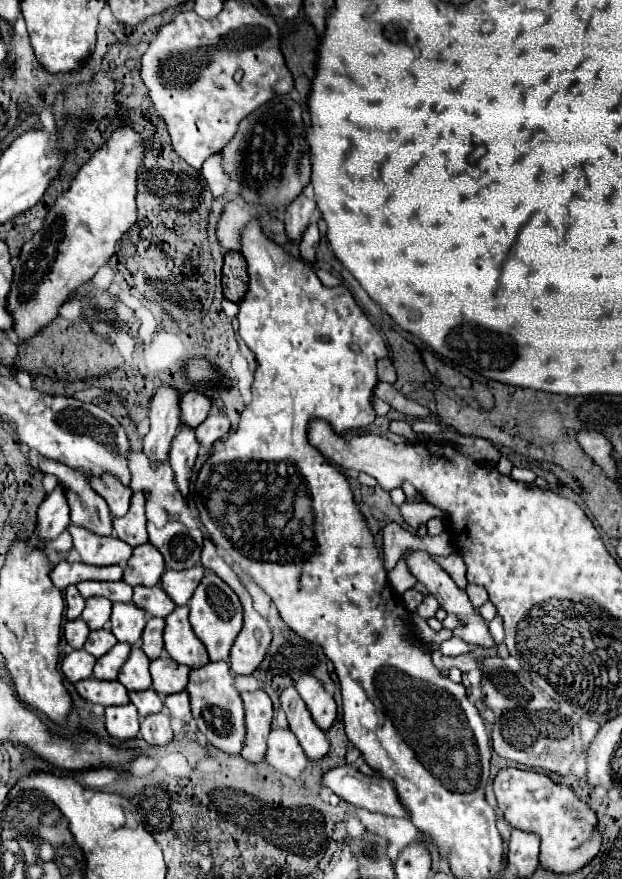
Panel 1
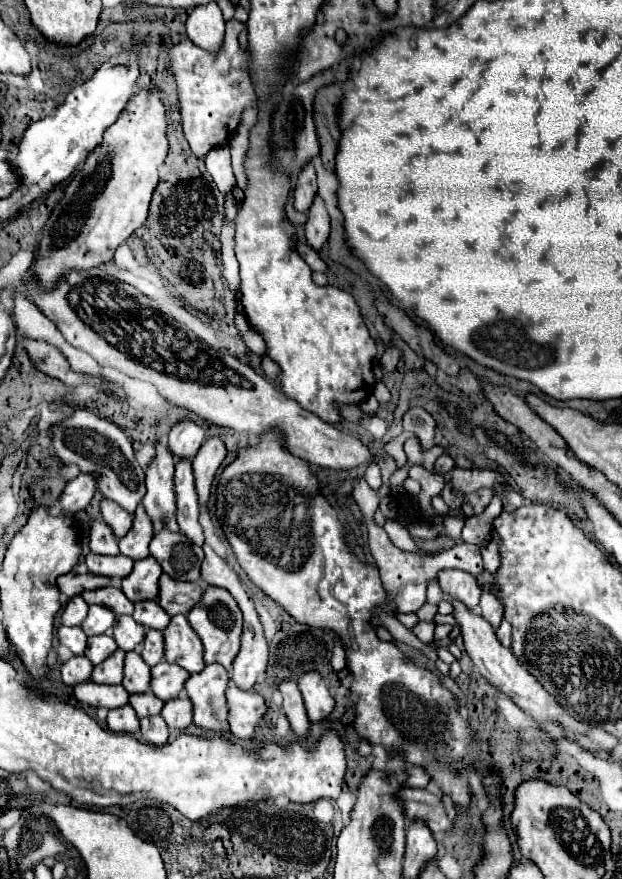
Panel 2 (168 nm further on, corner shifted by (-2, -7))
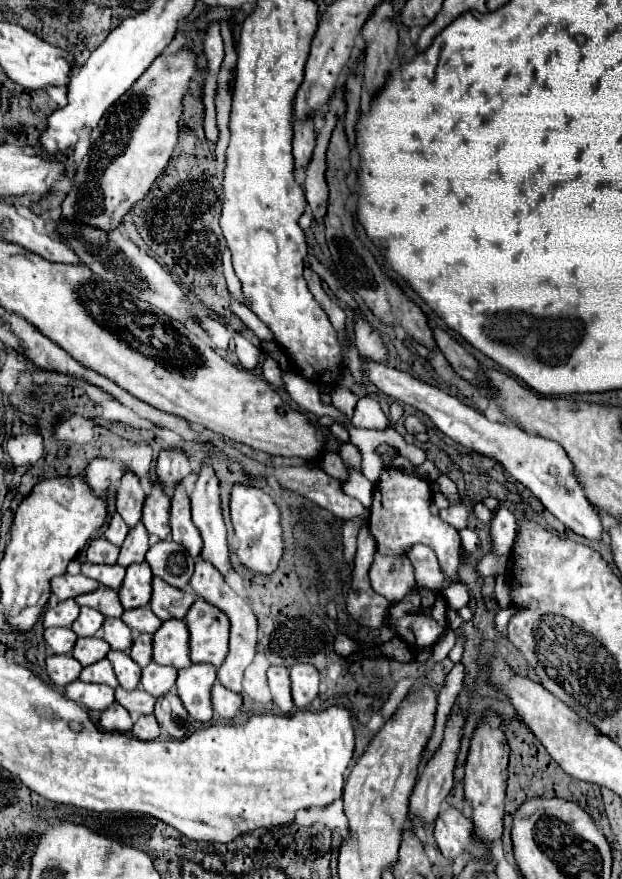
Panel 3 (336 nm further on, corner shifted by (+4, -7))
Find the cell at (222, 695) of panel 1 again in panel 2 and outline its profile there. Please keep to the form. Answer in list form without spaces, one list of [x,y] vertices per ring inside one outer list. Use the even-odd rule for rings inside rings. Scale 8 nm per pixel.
[[[217,664],[205,666],[203,672],[191,674],[189,682],[185,682],[185,690],[189,694],[189,700],[193,702],[193,722],[199,728],[229,734],[225,702],[227,682],[227,670]]]

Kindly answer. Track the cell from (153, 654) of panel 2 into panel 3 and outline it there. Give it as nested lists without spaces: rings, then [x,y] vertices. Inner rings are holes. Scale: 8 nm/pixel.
[[[137,634],[135,640],[133,640],[133,646],[131,646],[131,658],[141,666],[145,668],[151,658],[153,658],[153,648],[151,648],[151,636],[149,634]]]

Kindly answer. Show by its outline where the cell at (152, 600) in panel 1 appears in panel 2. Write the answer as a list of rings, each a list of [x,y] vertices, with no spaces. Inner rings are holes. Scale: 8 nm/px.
[[[149,600],[149,602],[137,602],[135,604],[135,612],[133,618],[143,626],[143,628],[155,628],[155,630],[165,630],[169,624],[169,614],[165,614],[165,610]]]

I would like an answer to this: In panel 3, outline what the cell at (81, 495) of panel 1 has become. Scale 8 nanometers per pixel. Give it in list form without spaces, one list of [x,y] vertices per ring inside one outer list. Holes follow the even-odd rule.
[[[95,538],[91,540],[87,548],[87,562],[93,564],[115,564],[117,562],[119,548],[107,542],[107,538]]]

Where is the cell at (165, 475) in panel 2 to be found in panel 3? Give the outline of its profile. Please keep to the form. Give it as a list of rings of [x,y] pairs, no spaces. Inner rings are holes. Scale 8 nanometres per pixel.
[[[159,482],[153,484],[151,492],[145,498],[141,522],[145,524],[145,528],[147,528],[149,534],[155,534],[161,540],[171,530],[169,528],[169,496],[163,490],[163,486],[159,486]]]

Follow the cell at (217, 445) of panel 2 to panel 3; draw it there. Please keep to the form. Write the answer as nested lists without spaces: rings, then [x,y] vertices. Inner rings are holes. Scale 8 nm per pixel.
[[[203,462],[197,472],[197,482],[191,494],[191,520],[203,538],[201,556],[225,574],[229,570],[227,532],[219,508],[219,482],[209,462]]]

